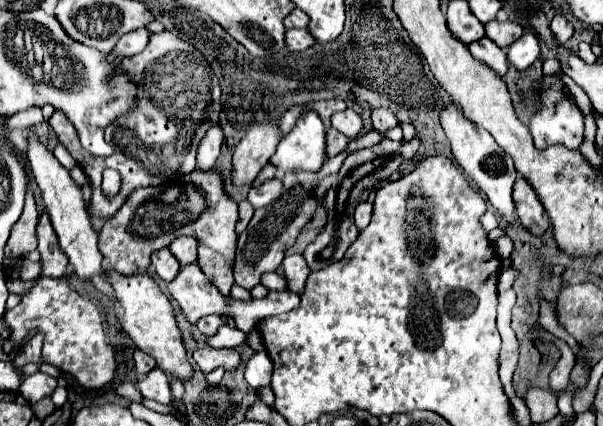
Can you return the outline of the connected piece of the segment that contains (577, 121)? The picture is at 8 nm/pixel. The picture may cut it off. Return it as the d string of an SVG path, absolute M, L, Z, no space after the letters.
M544 76L540 82L540 98L546 98L546 106L536 112L536 116L530 122L530 134L534 138L534 146L538 150L544 150L552 144L564 144L568 148L578 148L584 140L584 114L566 98L566 94L558 94L554 86L564 86L560 78L556 76Z

